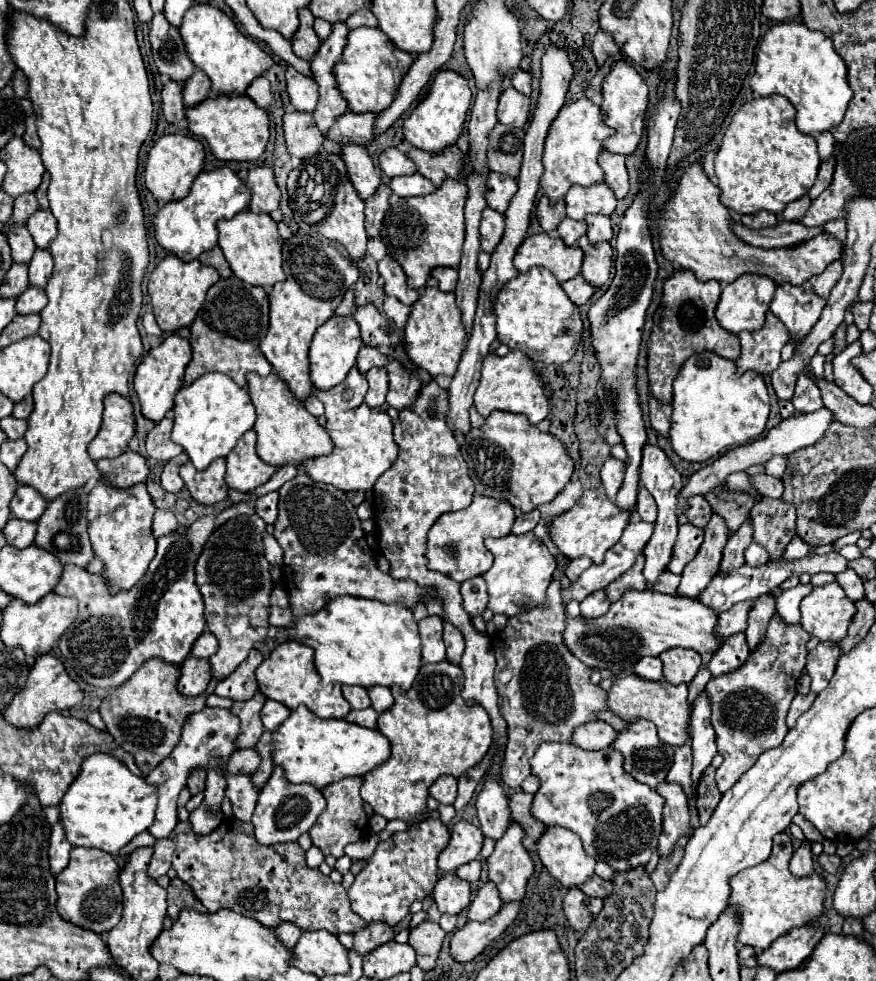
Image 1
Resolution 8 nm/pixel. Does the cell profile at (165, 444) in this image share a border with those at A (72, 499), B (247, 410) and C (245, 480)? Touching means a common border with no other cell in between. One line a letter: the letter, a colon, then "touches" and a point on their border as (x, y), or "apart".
A: apart
B: touches (173, 440)
C: apart

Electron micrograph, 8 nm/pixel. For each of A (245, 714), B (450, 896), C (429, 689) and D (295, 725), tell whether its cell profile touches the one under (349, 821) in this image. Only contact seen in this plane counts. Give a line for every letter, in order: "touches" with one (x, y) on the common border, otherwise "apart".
A: apart
B: apart
C: touches (359, 790)
D: touches (342, 779)

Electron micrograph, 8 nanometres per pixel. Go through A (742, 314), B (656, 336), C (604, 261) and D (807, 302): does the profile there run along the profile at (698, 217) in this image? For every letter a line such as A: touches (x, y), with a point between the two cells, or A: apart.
A: touches (752, 273)
B: touches (698, 278)
C: apart
D: touches (791, 283)

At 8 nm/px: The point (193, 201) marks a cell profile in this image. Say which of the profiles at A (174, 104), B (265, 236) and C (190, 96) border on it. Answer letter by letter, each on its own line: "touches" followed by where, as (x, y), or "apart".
A: apart
B: touches (225, 218)
C: apart

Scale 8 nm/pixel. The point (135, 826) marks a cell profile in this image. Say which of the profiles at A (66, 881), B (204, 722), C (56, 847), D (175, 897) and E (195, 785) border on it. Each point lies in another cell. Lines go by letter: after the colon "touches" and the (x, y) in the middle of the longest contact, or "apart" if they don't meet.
A: touches (96, 848)
B: touches (156, 800)
C: touches (64, 834)
D: apart
E: apart

